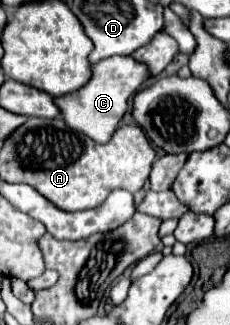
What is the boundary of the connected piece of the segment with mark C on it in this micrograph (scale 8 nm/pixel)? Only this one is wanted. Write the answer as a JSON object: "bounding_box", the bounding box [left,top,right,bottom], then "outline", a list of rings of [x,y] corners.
{"bounding_box":[55,56,149,142],"outline":[[[109,56],[93,64],[93,76],[81,90],[55,98],[55,102],[63,114],[63,120],[73,126],[73,130],[81,130],[95,142],[109,142],[113,132],[119,128],[123,114],[127,112],[129,96],[135,96],[149,78],[149,68],[137,62],[133,56]]]}

